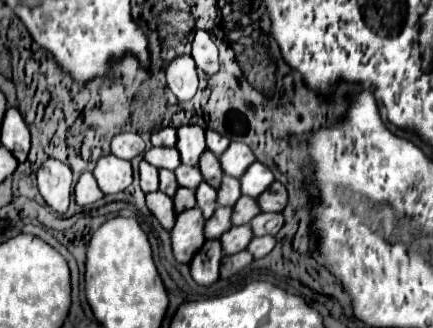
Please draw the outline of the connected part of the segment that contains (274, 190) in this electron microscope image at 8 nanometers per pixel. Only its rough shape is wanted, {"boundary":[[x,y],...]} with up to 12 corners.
{"boundary":[[273,182],[259,198],[261,212],[281,212],[287,190]]}

